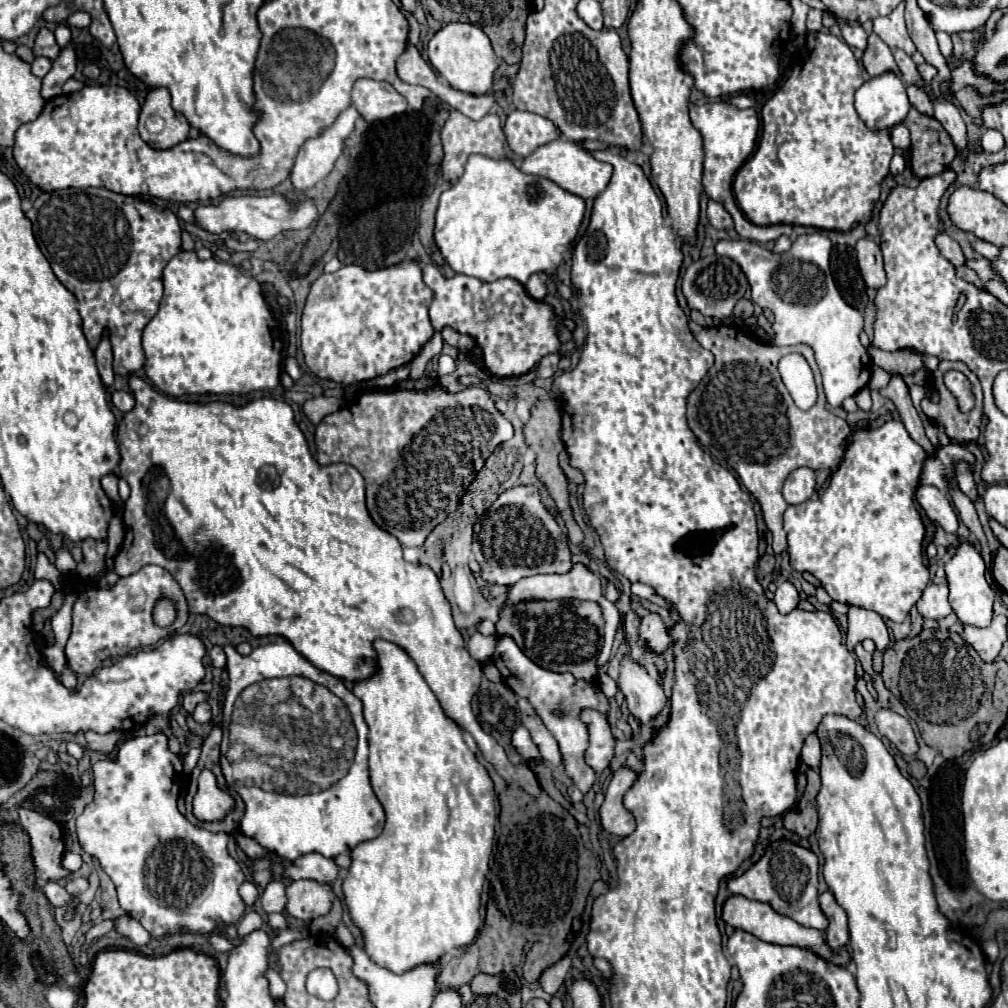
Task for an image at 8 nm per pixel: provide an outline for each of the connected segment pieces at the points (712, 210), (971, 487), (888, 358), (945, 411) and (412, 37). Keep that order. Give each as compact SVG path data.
M714 200L708 202L708 220L710 220L710 224L716 230L730 230L730 228L734 228L732 216L724 210L724 206L720 202L714 202Z
M960 466L960 474L956 476L956 482L960 486L960 490L970 498L970 500L976 500L978 492L976 492L976 484L972 480L972 470L964 470L964 466Z
M870 346L868 350L872 364L884 368L886 372L898 374L898 376L908 376L908 374L916 374L922 368L922 356L914 350L896 350L896 352L886 352L880 348Z
M940 362L938 370L932 374L932 388L934 388L934 394L926 396L922 400L922 412L932 418L934 422L940 422L944 428L946 428L946 434L954 440L954 442L972 442L980 436L980 426L982 426L982 388L980 388L980 382L978 378L974 378L974 386L972 386L972 394L974 394L974 408L970 412L962 412L958 406L956 406L956 398L952 398L952 392L944 386L944 374L948 370L958 370L962 374L966 374L968 378L972 378L972 372L962 364L962 362Z
M402 10L406 19L409 23L409 34L408 34L408 42L409 44L416 45L420 39L420 24L414 17L412 13L406 12Z

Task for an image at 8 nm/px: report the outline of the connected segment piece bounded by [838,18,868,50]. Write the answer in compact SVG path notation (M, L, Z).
M838 18L838 24L840 24L840 30L842 30L842 38L850 44L850 46L856 46L860 50L866 50L866 42L868 42L868 34L864 32L864 28L860 24L846 24L844 20Z

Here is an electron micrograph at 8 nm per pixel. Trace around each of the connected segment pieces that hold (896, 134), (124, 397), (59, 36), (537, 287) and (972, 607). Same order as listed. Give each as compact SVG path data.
M898 124L890 130L890 138L892 138L892 144L898 148L898 150L908 150L910 148L910 134L908 134L908 128L904 124Z
M114 392L114 394L112 394L112 402L114 402L114 406L116 406L120 412L128 412L128 410L132 410L132 406L134 406L134 398L132 398L132 394L128 394L128 392Z
M58 24L56 26L54 35L61 50L63 50L71 40L71 30L64 24Z
M534 274L534 276L530 276L530 280L524 284L528 296L534 298L534 300L542 300L546 296L546 280L548 280L546 274Z
M962 544L956 552L956 556L946 564L946 578L948 578L948 586L950 586L950 606L954 610L954 614L958 616L962 626L976 626L976 628L984 628L990 626L994 610L994 590L990 588L990 584L986 582L986 568L984 568L984 560L980 556L980 552L970 546L970 544Z

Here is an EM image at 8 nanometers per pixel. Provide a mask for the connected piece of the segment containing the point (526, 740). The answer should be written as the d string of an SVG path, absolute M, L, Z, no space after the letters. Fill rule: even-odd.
M518 726L518 728L516 728L516 732L514 732L514 736L512 736L512 744L516 746L516 750L518 750L520 756L524 758L524 762L526 762L530 768L534 768L534 760L540 758L540 754L538 754L538 748L534 746L534 742L532 742L532 738L530 738L530 734L528 734L528 730L526 730L524 726Z

